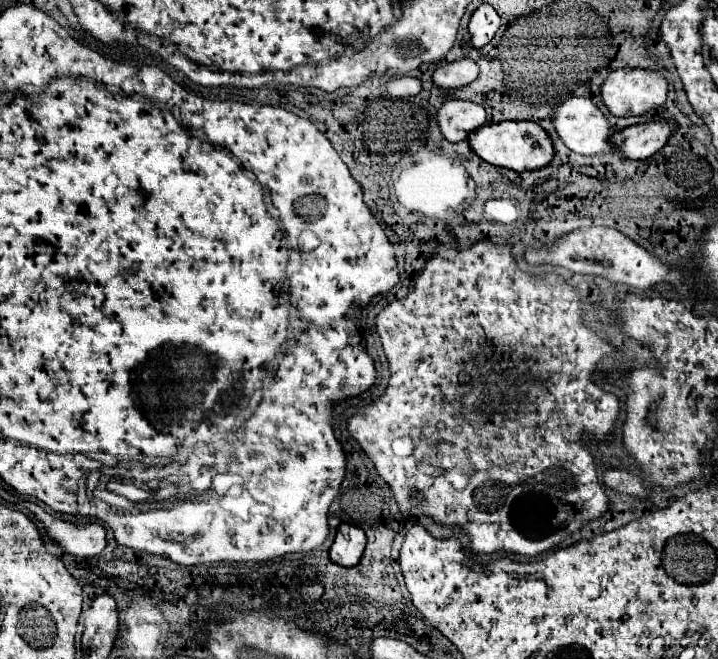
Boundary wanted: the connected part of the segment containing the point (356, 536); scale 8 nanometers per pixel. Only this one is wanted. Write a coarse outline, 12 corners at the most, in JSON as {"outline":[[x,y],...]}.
{"outline":[[341,523],[329,549],[333,563],[353,567],[365,549],[365,533]]}

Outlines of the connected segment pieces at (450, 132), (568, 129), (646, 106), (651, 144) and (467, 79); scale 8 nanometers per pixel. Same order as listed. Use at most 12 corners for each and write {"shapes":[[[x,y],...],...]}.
{"shapes":[[[453,99],[439,109],[443,137],[465,141],[487,123],[477,103]],[[589,97],[555,109],[555,129],[579,155],[613,153],[607,117]],[[613,71],[601,87],[617,117],[643,115],[667,101],[661,71]],[[675,119],[631,125],[611,141],[625,157],[647,159],[677,131]],[[471,59],[437,67],[433,83],[457,89],[477,79],[479,69]]]}

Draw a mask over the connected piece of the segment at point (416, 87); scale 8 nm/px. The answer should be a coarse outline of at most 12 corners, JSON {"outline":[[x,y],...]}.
{"outline":[[401,77],[387,83],[391,97],[413,97],[421,81]]}

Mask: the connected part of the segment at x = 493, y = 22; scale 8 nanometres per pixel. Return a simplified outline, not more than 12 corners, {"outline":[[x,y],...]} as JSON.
{"outline":[[481,5],[469,21],[475,49],[487,45],[501,25],[491,5]]}

